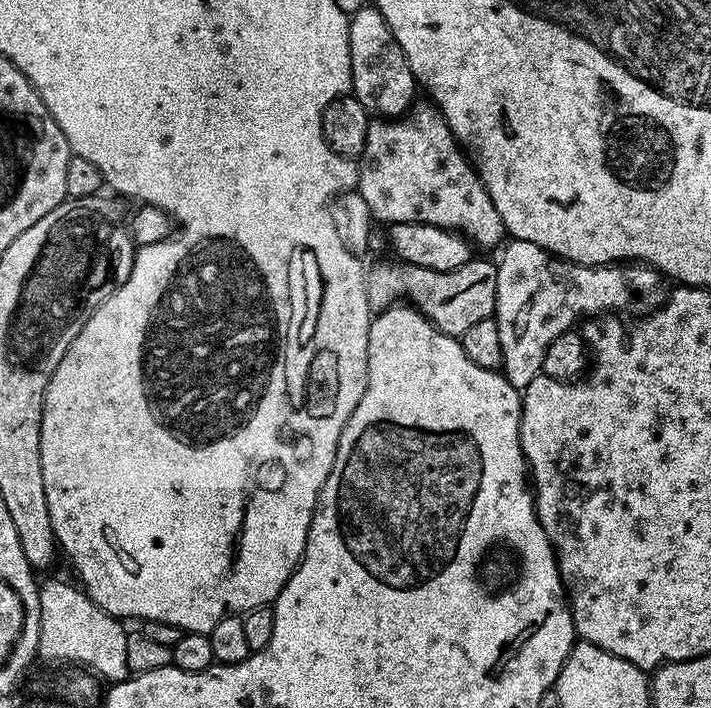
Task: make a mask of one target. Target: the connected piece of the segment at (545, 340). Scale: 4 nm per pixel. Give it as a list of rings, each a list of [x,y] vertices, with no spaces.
[[[509,239],[503,248],[504,253],[496,264],[498,294],[494,319],[498,326],[498,342],[502,342],[504,377],[510,386],[521,390],[541,375],[546,346],[550,346],[558,334],[573,331],[581,317],[626,314],[622,312],[646,314],[661,307],[666,300],[666,288],[664,290],[658,280],[659,273],[651,266],[573,264],[525,240]]]

